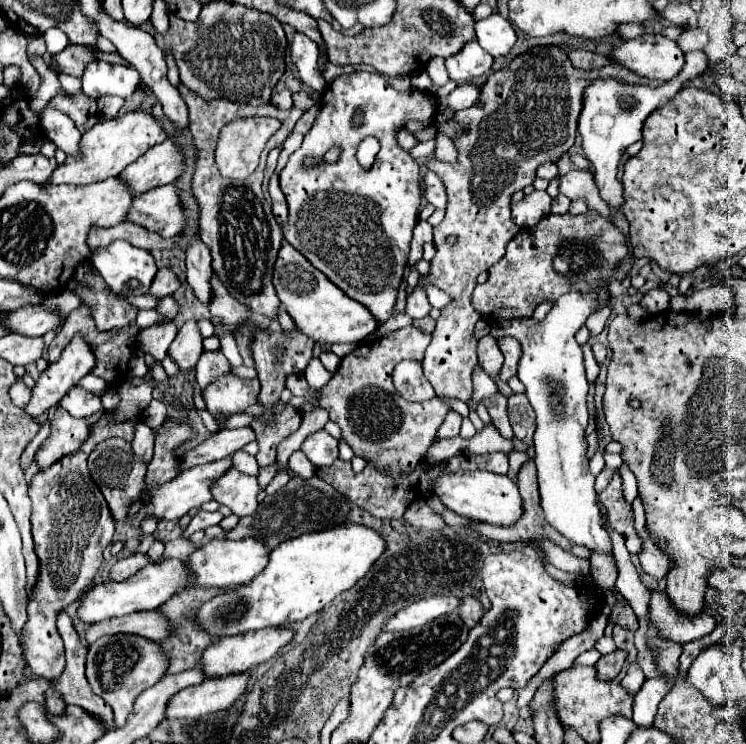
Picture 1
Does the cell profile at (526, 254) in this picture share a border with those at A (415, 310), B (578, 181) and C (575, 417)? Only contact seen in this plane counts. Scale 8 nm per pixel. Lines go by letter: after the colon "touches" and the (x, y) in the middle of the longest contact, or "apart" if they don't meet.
A: apart
B: touches (599, 212)
C: touches (574, 291)

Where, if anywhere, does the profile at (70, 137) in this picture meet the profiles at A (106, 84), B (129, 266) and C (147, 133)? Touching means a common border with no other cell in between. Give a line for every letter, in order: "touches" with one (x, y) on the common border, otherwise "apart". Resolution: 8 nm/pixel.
A: apart
B: apart
C: touches (79, 147)

